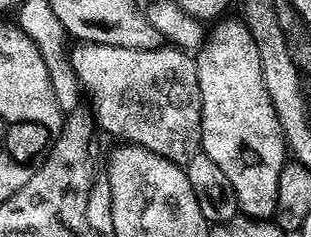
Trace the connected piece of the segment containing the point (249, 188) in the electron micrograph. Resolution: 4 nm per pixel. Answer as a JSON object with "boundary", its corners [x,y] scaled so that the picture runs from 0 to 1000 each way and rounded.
{"boundary":[[[778,80],[727,84],[685,110],[691,122],[624,241],[650,422],[646,641],[666,646],[733,738],[768,886],[788,911],[868,924],[887,890],[900,722],[926,675],[923,603],[849,359],[823,177]]]}

